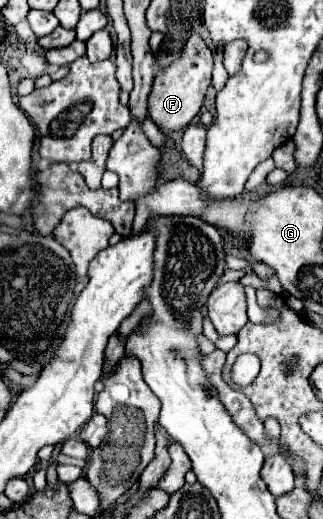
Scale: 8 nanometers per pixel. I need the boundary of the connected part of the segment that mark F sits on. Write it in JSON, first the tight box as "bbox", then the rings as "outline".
{"bbox":[149,35,213,131],"outline":[[[189,35],[181,55],[163,71],[157,73],[151,95],[149,95],[149,115],[165,131],[177,131],[187,127],[191,119],[203,107],[207,89],[211,87],[213,71],[213,53],[199,35]]]}

